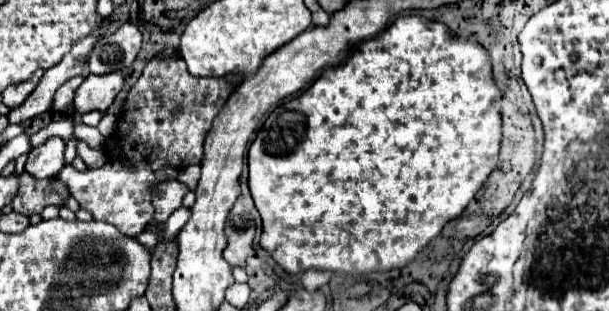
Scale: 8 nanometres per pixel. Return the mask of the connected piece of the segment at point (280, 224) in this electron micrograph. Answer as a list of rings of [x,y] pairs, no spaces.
[[[401,16],[385,32],[377,34],[367,42],[361,42],[345,64],[337,68],[327,68],[301,96],[279,104],[265,120],[247,156],[249,188],[263,220],[261,246],[289,274],[299,274],[309,268],[343,274],[367,274],[403,268],[417,256],[421,248],[425,248],[435,236],[439,236],[439,232],[449,220],[457,218],[465,210],[469,200],[477,194],[477,190],[497,166],[499,146],[501,90],[493,80],[487,50],[475,42],[457,38],[445,24],[429,22],[423,16]]]

